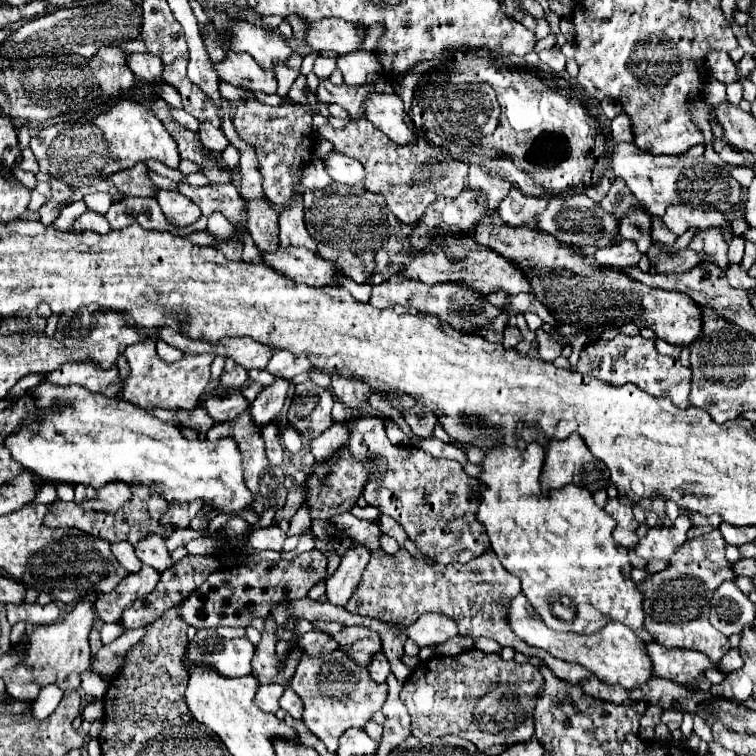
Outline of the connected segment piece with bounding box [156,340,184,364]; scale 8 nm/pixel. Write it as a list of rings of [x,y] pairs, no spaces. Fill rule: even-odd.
[[[158,340],[158,344],[156,344],[156,352],[168,364],[172,364],[172,362],[176,362],[176,360],[180,360],[184,356],[184,352],[180,352],[178,348],[174,348],[174,346],[170,346],[170,344],[162,342],[162,340]]]

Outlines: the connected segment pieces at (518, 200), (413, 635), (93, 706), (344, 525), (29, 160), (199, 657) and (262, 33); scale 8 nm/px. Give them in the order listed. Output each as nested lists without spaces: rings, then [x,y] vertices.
[[[512,190],[500,204],[498,216],[502,218],[504,224],[534,228],[536,216],[540,216],[546,210],[546,206],[548,206],[546,198],[520,194],[518,190]]]
[[[428,614],[428,616],[420,616],[414,624],[406,626],[404,634],[406,634],[406,638],[414,640],[420,648],[436,646],[456,634],[456,624],[448,616]]]
[[[94,700],[92,703],[88,703],[82,711],[83,719],[92,723],[102,718],[104,713],[103,705],[102,700]]]
[[[344,512],[342,516],[336,516],[334,520],[330,520],[334,530],[342,536],[348,536],[356,542],[360,542],[362,546],[366,546],[370,552],[382,550],[380,546],[380,536],[382,530],[378,528],[376,522],[368,522],[362,518],[356,518],[352,512]]]
[[[27,147],[22,151],[23,160],[21,163],[19,163],[20,168],[22,168],[25,171],[30,171],[36,174],[39,172],[39,165],[33,155],[32,150]]]
[[[198,630],[188,642],[182,664],[214,664],[220,676],[248,676],[254,646],[248,638],[222,638],[214,630]]]
[[[208,10],[206,14],[218,28],[226,28],[232,36],[232,50],[234,52],[248,52],[254,56],[254,60],[266,68],[274,70],[278,64],[286,66],[292,48],[286,44],[286,40],[272,28],[262,28],[248,22],[230,22],[230,16],[222,10]]]

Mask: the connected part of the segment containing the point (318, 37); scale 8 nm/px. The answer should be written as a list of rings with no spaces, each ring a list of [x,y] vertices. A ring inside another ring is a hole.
[[[302,18],[302,22],[306,24],[306,32],[304,32],[304,42],[312,48],[312,50],[334,50],[340,56],[348,54],[348,52],[356,52],[358,44],[364,38],[364,30],[360,26],[348,24],[344,20],[306,20]]]

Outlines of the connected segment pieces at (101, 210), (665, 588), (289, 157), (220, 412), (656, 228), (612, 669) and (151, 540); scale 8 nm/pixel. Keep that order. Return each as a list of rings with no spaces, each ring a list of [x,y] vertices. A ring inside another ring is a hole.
[[[103,192],[88,194],[83,200],[89,210],[102,215],[105,215],[112,205],[109,195]]]
[[[720,530],[686,540],[686,544],[670,558],[670,566],[666,570],[650,574],[640,584],[646,612],[644,628],[666,648],[698,650],[714,662],[720,662],[720,658],[732,648],[728,636],[722,636],[710,626],[710,596],[714,594],[714,588],[726,580],[736,580],[732,570],[734,564],[724,556],[726,546],[728,544]]]
[[[284,96],[284,102],[280,106],[268,106],[258,100],[242,100],[236,106],[232,120],[240,138],[256,148],[266,200],[276,206],[290,204],[290,200],[294,198],[294,186],[302,182],[302,170],[310,162],[312,150],[316,146],[312,114],[290,96]]]
[[[236,392],[230,396],[210,396],[202,406],[210,412],[214,422],[226,422],[234,420],[234,416],[248,410],[250,402],[242,396],[242,392]]]
[[[654,218],[654,222],[652,222],[652,236],[654,236],[656,240],[664,242],[664,244],[672,244],[672,242],[676,240],[676,236],[662,224],[660,218]]]
[[[518,594],[512,600],[510,612],[508,612],[508,622],[510,622],[510,628],[516,632],[516,636],[522,638],[524,642],[528,642],[530,646],[544,648],[554,658],[560,658],[564,662],[580,664],[582,668],[590,670],[600,682],[604,682],[608,686],[620,684],[626,690],[634,690],[638,686],[648,684],[654,678],[652,660],[646,652],[646,642],[642,638],[638,638],[636,632],[626,628],[624,624],[610,622],[606,628],[602,628],[602,632],[596,632],[590,636],[570,634],[570,632],[554,632],[542,624],[542,618],[534,612],[530,602],[522,594]]]
[[[150,534],[142,538],[136,546],[134,546],[136,556],[140,558],[142,564],[154,566],[156,570],[166,570],[172,562],[170,562],[170,554],[166,550],[165,540],[162,536]]]

